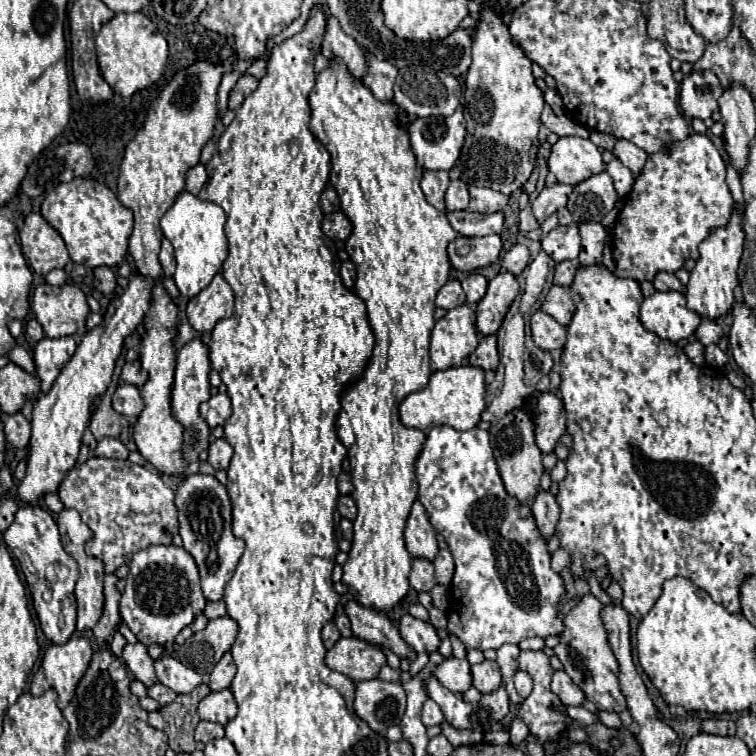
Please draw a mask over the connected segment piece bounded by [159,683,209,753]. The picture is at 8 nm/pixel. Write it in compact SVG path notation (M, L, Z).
M203 683L195 689L195 693L177 695L177 699L165 707L161 707L161 715L165 719L165 733L169 737L169 747L175 753L193 753L197 743L193 739L193 731L199 723L197 703L209 693L209 687Z

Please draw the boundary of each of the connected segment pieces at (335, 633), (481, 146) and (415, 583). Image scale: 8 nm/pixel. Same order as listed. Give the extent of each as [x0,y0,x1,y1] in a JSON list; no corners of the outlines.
[[321,621,341,649],[459,1,543,213],[409,559,437,593]]

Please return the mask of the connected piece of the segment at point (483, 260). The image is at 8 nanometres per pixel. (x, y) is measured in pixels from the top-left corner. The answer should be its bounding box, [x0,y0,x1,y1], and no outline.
[449,235,501,271]

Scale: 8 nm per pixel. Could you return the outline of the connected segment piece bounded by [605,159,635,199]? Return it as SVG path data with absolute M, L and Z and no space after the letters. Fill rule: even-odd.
M613 159L607 163L605 171L613 177L613 183L615 183L615 189L617 189L617 195L621 199L627 197L627 193L633 189L633 183L635 183L635 175L629 167L625 167L619 159Z

